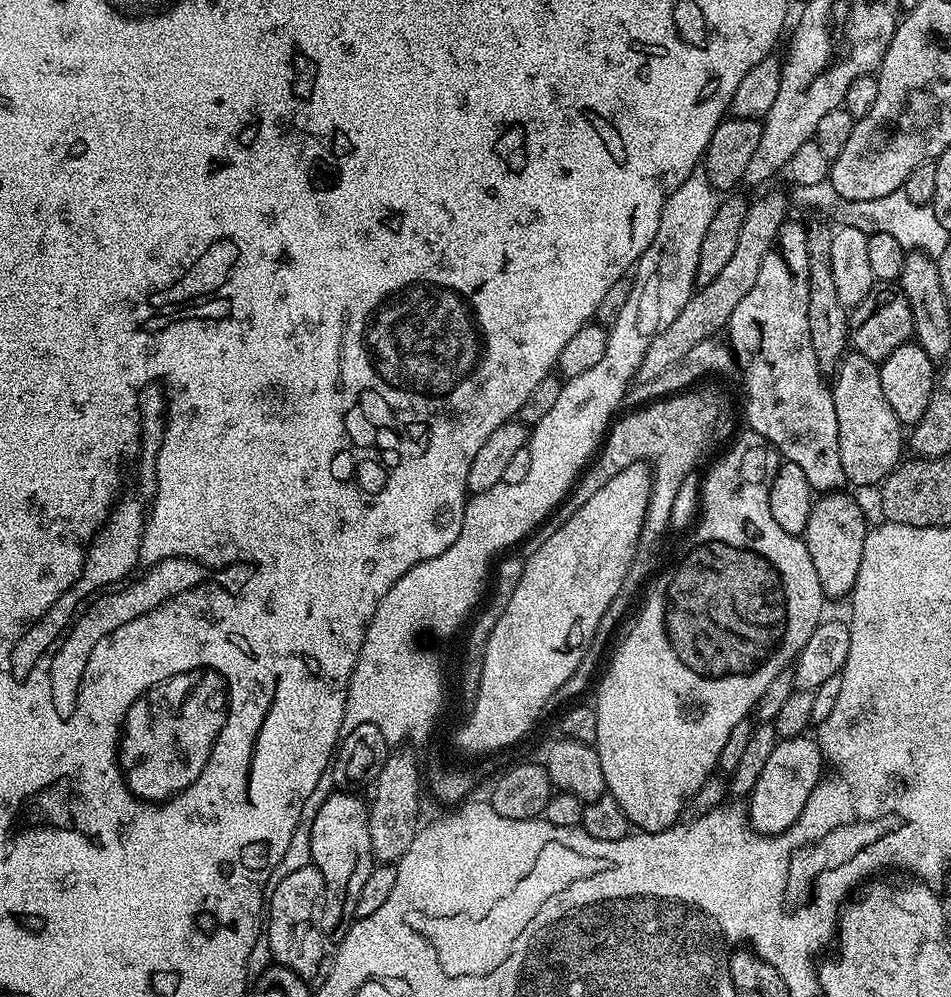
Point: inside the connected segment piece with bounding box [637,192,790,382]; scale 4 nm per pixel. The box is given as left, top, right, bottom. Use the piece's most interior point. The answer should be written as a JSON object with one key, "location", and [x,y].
{"location":[707,313]}

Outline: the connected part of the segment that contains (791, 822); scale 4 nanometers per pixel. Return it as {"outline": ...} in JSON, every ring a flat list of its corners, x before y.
{"outline":[[792,738,776,743,762,774,758,774,758,782,746,804,746,815,751,827,761,836,777,836,794,826,810,794,825,775,826,761,819,743,815,739,808,739]]}

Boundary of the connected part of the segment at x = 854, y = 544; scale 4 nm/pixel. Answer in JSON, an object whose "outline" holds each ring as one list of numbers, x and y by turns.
{"outline":[[833,490,817,495,802,537,810,562,814,562,814,570,818,570,818,582,828,598,851,597,858,578,858,566,862,566,862,546,870,527,869,521,864,521,859,502,846,493,844,490]]}

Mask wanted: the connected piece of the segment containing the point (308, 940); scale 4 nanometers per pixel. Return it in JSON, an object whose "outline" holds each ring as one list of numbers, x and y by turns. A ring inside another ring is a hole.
{"outline":[[311,864,275,881,266,904,266,935,271,959,279,966,293,970,306,981,311,981,323,969,326,941,321,933,320,916,323,912,324,879,321,871]]}

